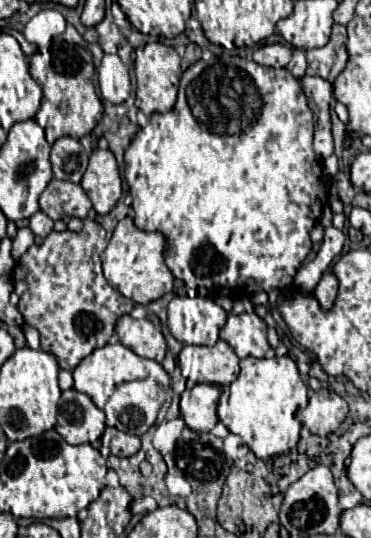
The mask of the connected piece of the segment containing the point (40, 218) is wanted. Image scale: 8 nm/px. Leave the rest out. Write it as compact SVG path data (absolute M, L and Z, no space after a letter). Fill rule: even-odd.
M39 210L37 214L33 214L33 216L29 218L29 228L33 230L33 234L45 238L45 236L53 230L53 220L51 220L45 212Z

